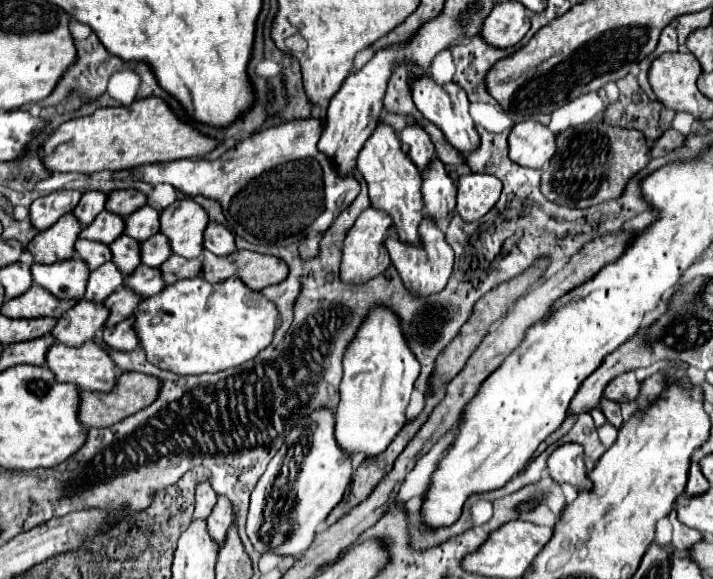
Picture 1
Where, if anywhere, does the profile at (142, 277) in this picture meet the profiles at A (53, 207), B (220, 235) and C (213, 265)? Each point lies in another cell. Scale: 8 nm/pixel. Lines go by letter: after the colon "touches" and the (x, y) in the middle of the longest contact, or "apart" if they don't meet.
A: apart
B: apart
C: apart

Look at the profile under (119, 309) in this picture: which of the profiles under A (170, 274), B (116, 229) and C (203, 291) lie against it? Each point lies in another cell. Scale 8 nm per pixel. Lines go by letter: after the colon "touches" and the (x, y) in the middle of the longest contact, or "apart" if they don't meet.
A: apart
B: apart
C: touches (137, 305)

